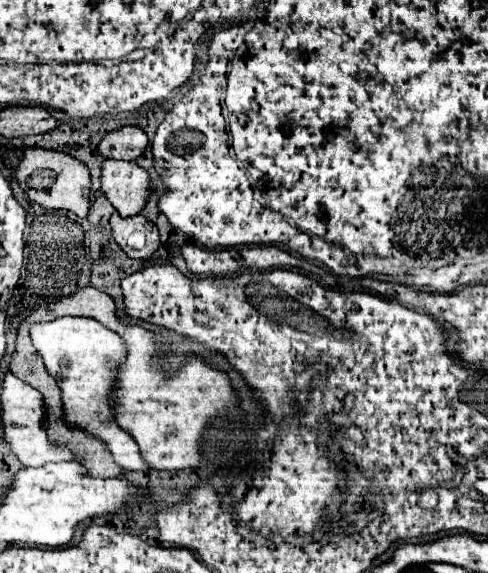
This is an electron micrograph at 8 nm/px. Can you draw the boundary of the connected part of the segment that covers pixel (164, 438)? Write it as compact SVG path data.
M83 287L67 297L57 299L57 317L61 315L91 317L107 329L121 333L121 339L127 347L127 359L121 363L115 385L115 421L135 439L145 463L151 469L167 471L203 467L199 439L207 429L207 419L223 415L225 411L237 413L237 399L227 373L211 369L195 355L187 355L187 363L179 371L165 373L161 369L161 359L165 355L157 351L153 333L145 331L143 327L125 327L115 315L113 299L95 287Z

